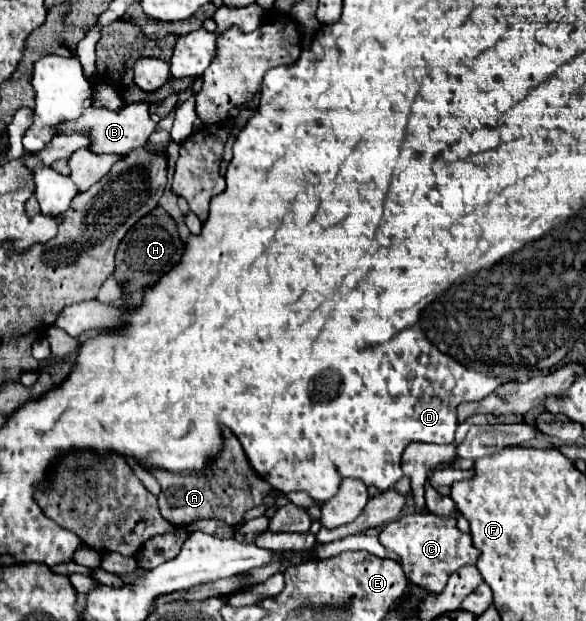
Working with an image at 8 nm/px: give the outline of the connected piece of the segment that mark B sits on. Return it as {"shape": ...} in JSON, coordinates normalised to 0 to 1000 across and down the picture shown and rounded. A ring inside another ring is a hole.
{"shape":[[[251,163],[213,166],[200,179],[189,179],[183,172],[152,169],[152,176],[145,176],[145,182],[138,182],[138,188],[131,195],[97,201],[97,214],[145,214],[155,227],[152,240],[159,240],[159,246],[196,246],[196,250],[210,253],[220,243],[244,237],[251,230],[254,217],[265,211],[265,198],[254,188],[254,169],[258,166]]]}

